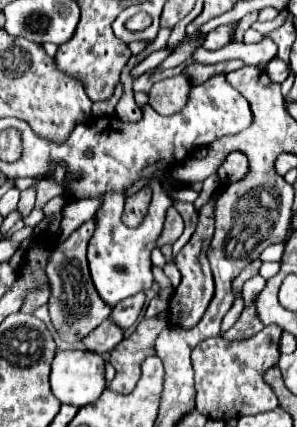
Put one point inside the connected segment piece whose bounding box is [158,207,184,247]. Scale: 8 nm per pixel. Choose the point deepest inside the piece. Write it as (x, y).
(173, 229)

